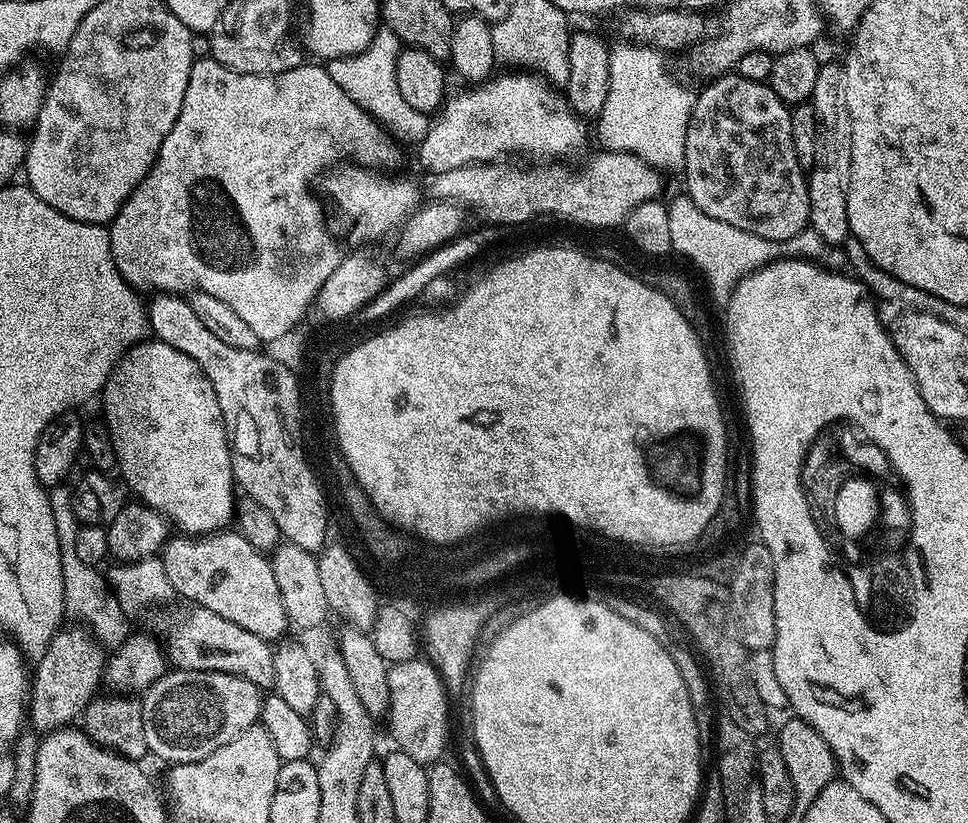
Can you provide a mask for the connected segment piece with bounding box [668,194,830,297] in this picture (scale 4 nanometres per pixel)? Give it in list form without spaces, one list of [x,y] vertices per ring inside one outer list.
[[[680,194],[676,201],[671,201],[668,204],[668,213],[672,215],[672,246],[684,249],[684,252],[696,259],[700,267],[708,272],[718,297],[727,296],[729,288],[740,272],[748,269],[758,271],[765,264],[772,264],[781,257],[824,262],[830,252],[830,246],[822,238],[818,238],[818,234],[810,226],[803,228],[789,240],[758,238],[758,234],[738,230],[738,226],[726,226],[726,222],[718,222],[718,218],[702,214],[702,210],[694,206],[687,194]]]

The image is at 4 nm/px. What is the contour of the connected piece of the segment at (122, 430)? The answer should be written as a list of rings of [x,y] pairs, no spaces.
[[[155,338],[145,339],[133,348],[128,349],[120,357],[120,363],[112,371],[112,375],[109,376],[107,384],[102,389],[103,396],[104,413],[102,413],[102,419],[108,426],[108,434],[116,451],[118,472],[121,472],[119,475],[122,477],[123,483],[130,489],[131,495],[133,492],[136,495],[133,497],[137,501],[147,504],[149,508],[153,508],[156,512],[161,512],[169,525],[176,527],[177,524],[180,527],[177,529],[181,533],[202,536],[210,532],[227,529],[233,523],[234,509],[238,499],[237,493],[232,493],[232,488],[234,489],[232,449],[228,438],[228,430],[224,427],[224,415],[218,406],[218,394],[214,394],[214,386],[210,382],[210,378],[206,378],[206,374],[202,374],[198,362],[194,362],[194,358],[182,354],[182,350],[174,350],[174,346],[166,346],[166,342]]]

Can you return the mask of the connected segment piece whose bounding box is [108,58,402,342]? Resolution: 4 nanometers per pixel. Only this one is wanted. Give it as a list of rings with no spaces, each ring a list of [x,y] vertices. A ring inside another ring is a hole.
[[[196,58],[192,61],[192,69],[190,70],[190,82],[186,82],[186,98],[182,98],[182,110],[178,114],[178,122],[174,122],[174,126],[170,130],[170,134],[166,134],[166,138],[162,142],[162,146],[158,150],[158,158],[154,162],[152,169],[146,174],[146,178],[142,178],[142,182],[130,194],[130,198],[126,198],[124,205],[118,210],[116,217],[110,221],[108,228],[108,237],[110,238],[110,250],[114,254],[114,262],[118,266],[120,276],[126,281],[130,287],[139,290],[141,293],[155,294],[158,292],[175,292],[177,294],[188,294],[193,290],[205,292],[206,294],[214,294],[214,298],[218,298],[221,302],[226,302],[226,306],[231,306],[239,316],[245,320],[248,325],[254,329],[254,334],[258,334],[261,342],[270,342],[274,338],[284,338],[293,331],[292,328],[300,319],[316,303],[316,296],[322,290],[323,283],[333,274],[342,259],[342,251],[336,245],[336,240],[332,237],[332,232],[328,229],[328,224],[324,221],[325,205],[316,201],[316,196],[312,193],[312,179],[323,177],[329,170],[337,167],[341,162],[351,162],[353,165],[367,168],[369,170],[396,170],[400,164],[401,145],[386,131],[383,124],[379,120],[375,120],[365,108],[358,106],[358,102],[354,102],[354,98],[350,98],[350,94],[346,94],[346,90],[342,90],[342,86],[338,86],[338,82],[334,82],[334,78],[330,78],[327,67],[316,64],[300,64],[286,68],[283,72],[274,72],[269,75],[256,75],[254,73],[235,72],[234,69],[228,69],[222,66],[217,60],[211,58]]]

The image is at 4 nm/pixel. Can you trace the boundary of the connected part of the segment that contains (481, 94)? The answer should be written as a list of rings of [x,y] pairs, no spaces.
[[[516,70],[510,76],[493,75],[491,78],[484,81],[483,84],[465,87],[465,92],[460,92],[456,97],[445,99],[438,115],[432,120],[432,128],[426,134],[426,138],[421,140],[418,145],[420,151],[420,164],[428,171],[428,174],[437,172],[456,170],[458,167],[466,167],[468,164],[490,164],[499,161],[501,158],[508,158],[511,152],[521,152],[524,156],[554,156],[560,154],[562,156],[572,156],[584,143],[588,140],[588,128],[583,119],[578,116],[571,105],[568,104],[568,99],[563,91],[557,90],[550,86],[548,80],[540,74],[533,74],[528,70]]]

